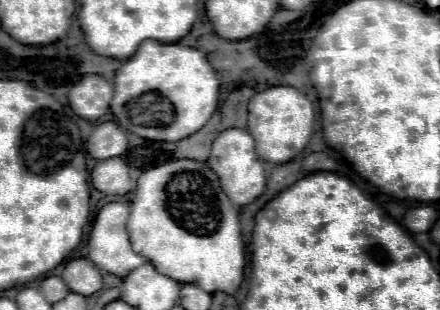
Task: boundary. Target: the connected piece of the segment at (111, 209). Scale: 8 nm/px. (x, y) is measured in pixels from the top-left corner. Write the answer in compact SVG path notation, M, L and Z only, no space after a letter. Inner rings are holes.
M109 202L105 204L95 222L93 222L93 228L91 228L91 234L89 234L89 260L105 270L105 272L111 272L119 278L125 278L133 268L139 268L141 264L145 264L145 256L141 254L135 254L131 250L131 242L129 242L129 236L127 236L127 230L125 230L125 224L127 224L127 218L129 218L129 204L125 202Z

